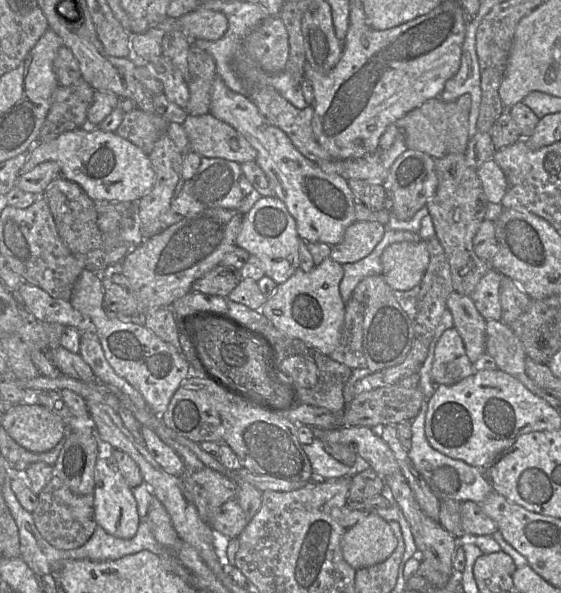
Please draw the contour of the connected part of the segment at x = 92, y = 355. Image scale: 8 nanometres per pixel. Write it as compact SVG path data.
M93 329L81 332L79 355L90 366L98 381L104 385L113 386L129 396L138 408L150 410L142 394L115 373L106 360L98 336Z

